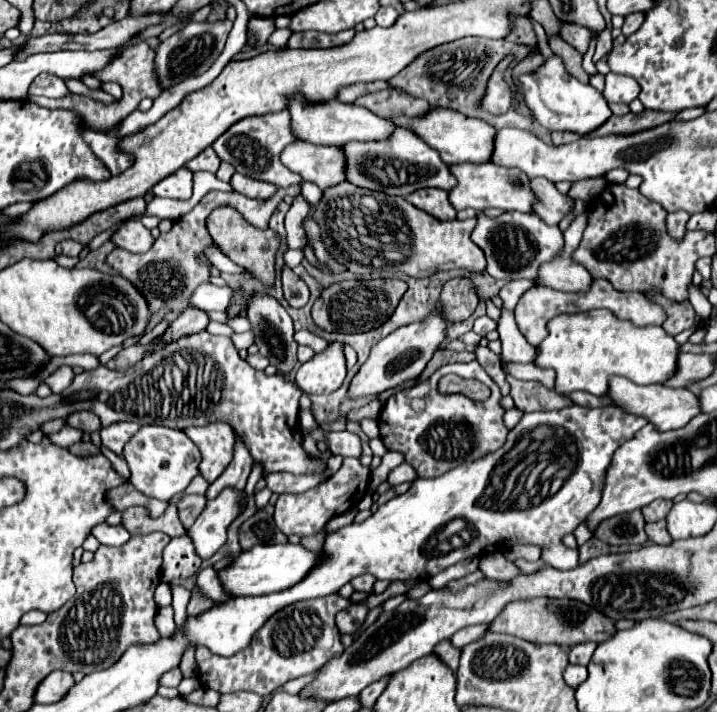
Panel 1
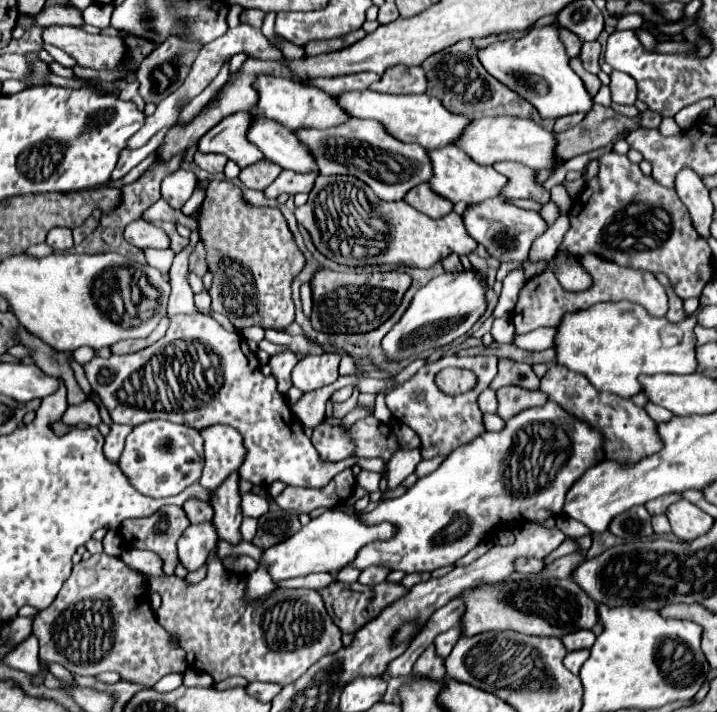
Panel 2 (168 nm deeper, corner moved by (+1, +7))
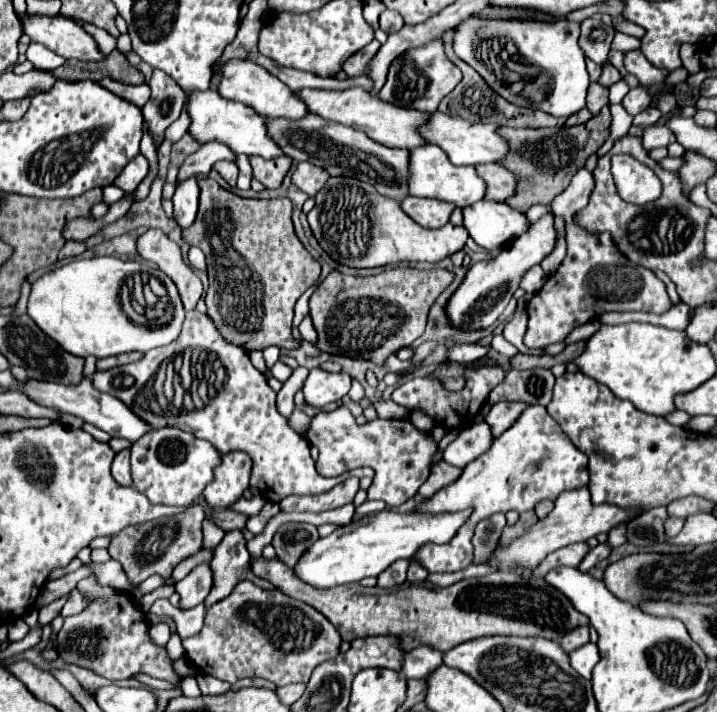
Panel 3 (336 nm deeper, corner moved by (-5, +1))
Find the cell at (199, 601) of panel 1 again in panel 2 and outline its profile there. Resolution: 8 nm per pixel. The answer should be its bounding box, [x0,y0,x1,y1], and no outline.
[146,551,342,685]

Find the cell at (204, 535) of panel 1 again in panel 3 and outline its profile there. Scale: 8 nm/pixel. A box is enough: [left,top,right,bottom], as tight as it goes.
[174,563,212,609]

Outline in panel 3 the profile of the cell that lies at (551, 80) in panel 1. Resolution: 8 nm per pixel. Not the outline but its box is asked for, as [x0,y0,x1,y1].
[454,15,588,117]

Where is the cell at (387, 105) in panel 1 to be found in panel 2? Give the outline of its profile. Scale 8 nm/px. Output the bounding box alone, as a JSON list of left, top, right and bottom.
[370,67,426,93]

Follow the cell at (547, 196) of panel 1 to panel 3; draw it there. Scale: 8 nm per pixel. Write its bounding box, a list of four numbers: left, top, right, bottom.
[474,163,516,201]

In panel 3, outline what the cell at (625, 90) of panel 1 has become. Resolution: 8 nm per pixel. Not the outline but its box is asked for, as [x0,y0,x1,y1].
[622,87,652,115]

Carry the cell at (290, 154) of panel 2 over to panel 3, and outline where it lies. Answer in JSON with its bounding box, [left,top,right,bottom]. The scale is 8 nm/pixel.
[186,89,282,159]

